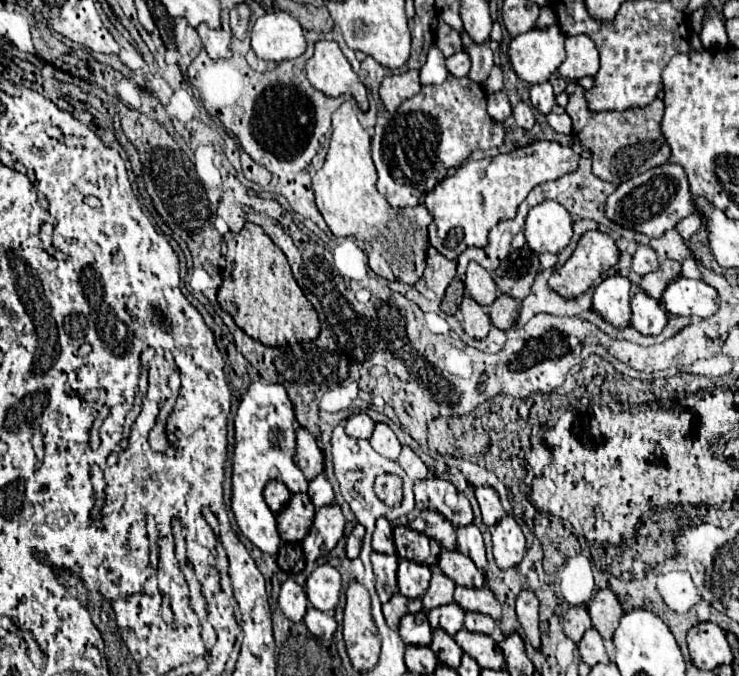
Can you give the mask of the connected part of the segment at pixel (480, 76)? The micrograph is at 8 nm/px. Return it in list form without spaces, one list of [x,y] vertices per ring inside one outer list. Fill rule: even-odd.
[[[463,33],[463,43],[467,45],[467,53],[471,57],[471,71],[469,71],[469,79],[483,83],[493,67],[493,51],[487,45],[475,45],[467,33]]]

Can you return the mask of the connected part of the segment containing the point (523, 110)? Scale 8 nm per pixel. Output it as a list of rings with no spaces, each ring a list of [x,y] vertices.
[[[517,103],[517,105],[513,107],[513,117],[515,117],[517,125],[523,127],[523,129],[531,129],[533,123],[535,123],[535,117],[533,117],[531,107],[525,105],[525,103]]]

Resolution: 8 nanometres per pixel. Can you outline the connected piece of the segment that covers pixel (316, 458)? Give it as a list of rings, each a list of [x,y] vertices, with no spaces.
[[[303,427],[297,429],[297,449],[293,461],[309,481],[323,471],[323,453],[317,447],[315,437]]]

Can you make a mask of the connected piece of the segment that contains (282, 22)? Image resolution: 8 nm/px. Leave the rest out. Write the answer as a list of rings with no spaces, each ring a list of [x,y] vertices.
[[[285,11],[265,13],[251,31],[251,47],[259,59],[287,61],[303,55],[305,37],[301,25]]]

